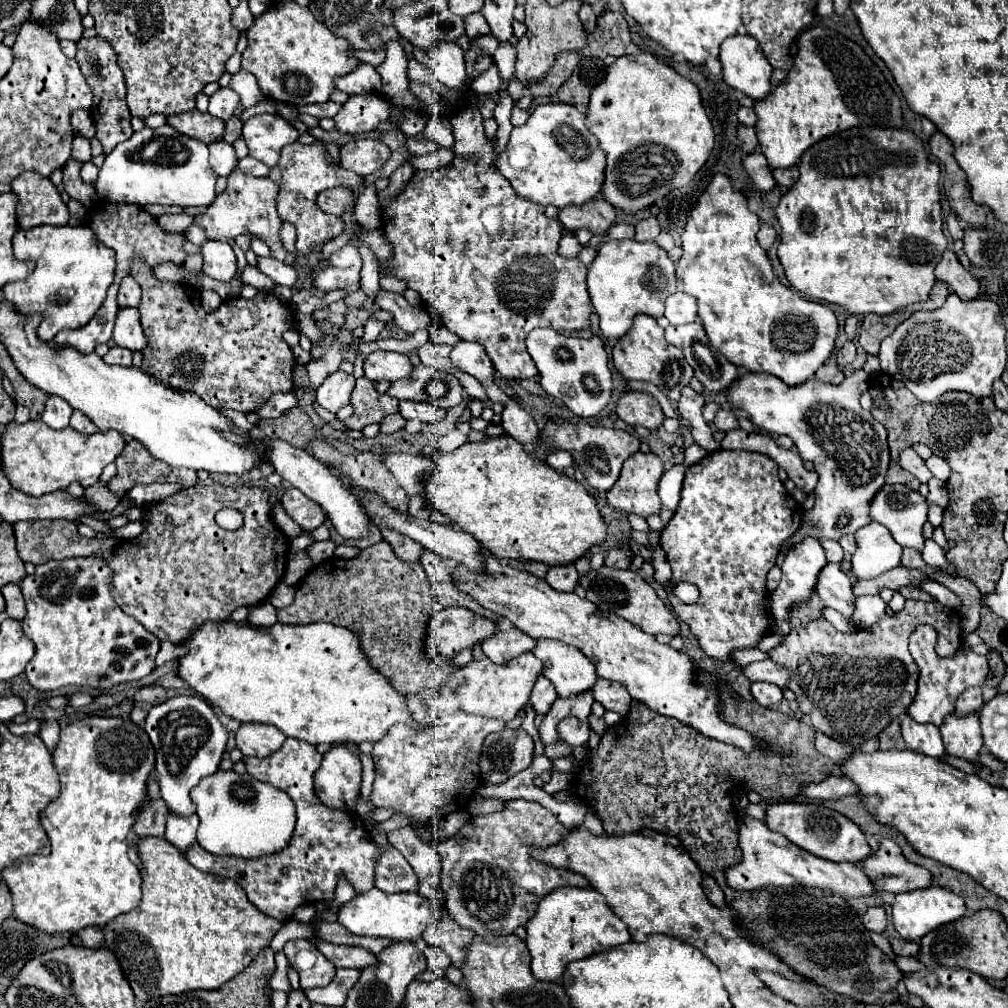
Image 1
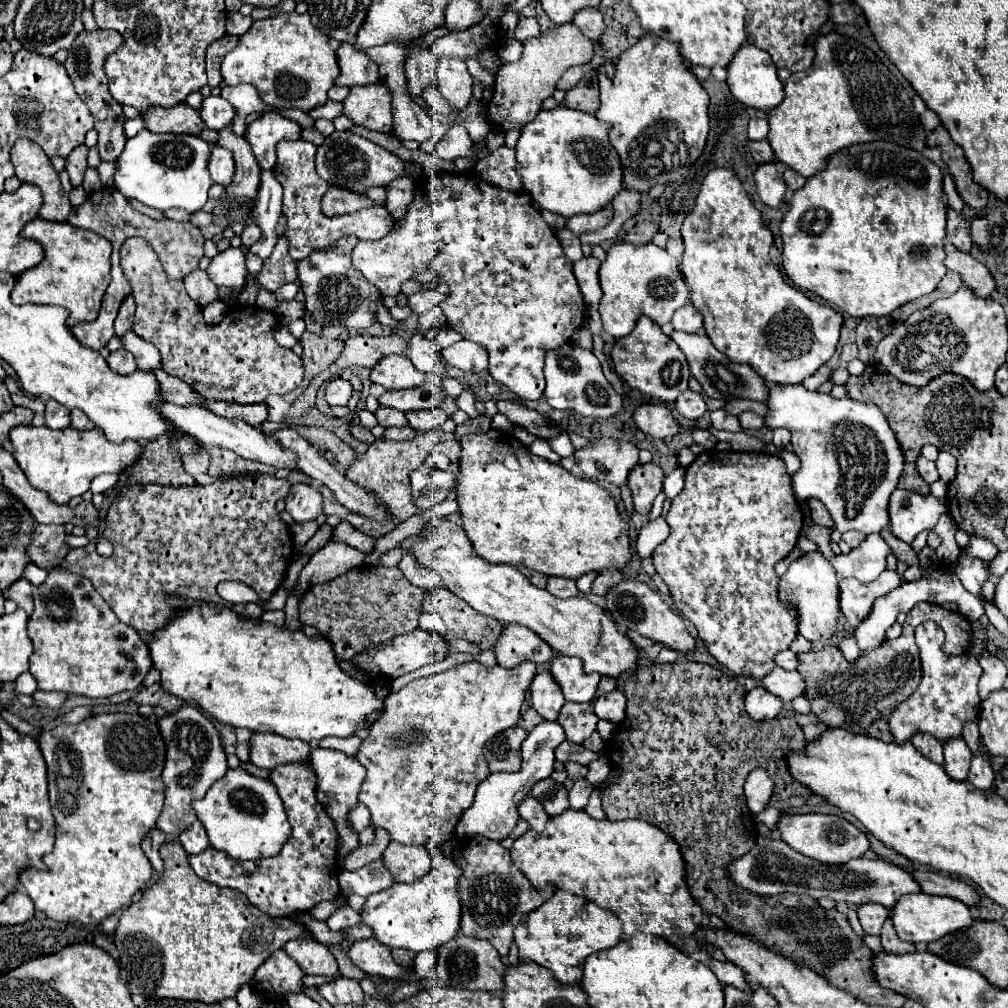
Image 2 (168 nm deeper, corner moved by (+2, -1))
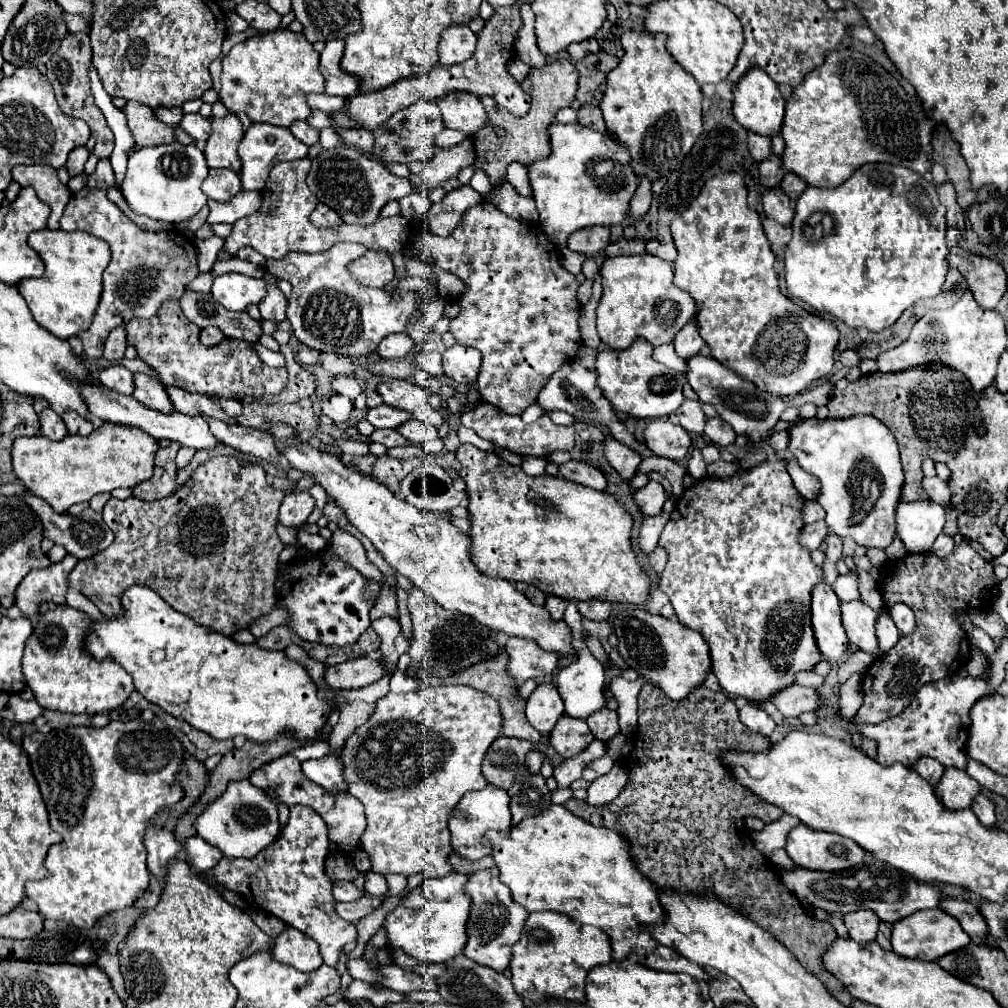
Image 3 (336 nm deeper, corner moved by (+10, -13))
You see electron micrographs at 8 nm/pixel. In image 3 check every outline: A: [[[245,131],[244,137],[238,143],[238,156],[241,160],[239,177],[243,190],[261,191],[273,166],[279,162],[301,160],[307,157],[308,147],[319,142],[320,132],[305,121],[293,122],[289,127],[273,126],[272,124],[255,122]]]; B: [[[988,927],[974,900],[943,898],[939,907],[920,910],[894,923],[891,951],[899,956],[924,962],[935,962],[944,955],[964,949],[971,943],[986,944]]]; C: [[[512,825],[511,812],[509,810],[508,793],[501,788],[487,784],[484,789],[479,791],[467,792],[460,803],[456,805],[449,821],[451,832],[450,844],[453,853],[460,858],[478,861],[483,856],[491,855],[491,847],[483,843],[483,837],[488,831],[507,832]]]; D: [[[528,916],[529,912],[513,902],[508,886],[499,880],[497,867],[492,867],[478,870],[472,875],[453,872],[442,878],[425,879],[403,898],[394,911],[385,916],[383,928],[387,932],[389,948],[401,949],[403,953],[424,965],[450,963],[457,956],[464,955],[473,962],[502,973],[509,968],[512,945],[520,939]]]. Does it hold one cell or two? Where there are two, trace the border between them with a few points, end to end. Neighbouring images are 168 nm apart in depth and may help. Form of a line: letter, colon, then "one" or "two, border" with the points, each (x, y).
A: two, border (289, 127), (295, 137), (309, 146)
B: two, border (939, 906), (959, 922), (959, 925), (969, 936), (971, 942)
C: one
D: two, border (469, 875), (464, 891), (471, 900), (471, 905), (466, 922), (467, 941), (463, 954)

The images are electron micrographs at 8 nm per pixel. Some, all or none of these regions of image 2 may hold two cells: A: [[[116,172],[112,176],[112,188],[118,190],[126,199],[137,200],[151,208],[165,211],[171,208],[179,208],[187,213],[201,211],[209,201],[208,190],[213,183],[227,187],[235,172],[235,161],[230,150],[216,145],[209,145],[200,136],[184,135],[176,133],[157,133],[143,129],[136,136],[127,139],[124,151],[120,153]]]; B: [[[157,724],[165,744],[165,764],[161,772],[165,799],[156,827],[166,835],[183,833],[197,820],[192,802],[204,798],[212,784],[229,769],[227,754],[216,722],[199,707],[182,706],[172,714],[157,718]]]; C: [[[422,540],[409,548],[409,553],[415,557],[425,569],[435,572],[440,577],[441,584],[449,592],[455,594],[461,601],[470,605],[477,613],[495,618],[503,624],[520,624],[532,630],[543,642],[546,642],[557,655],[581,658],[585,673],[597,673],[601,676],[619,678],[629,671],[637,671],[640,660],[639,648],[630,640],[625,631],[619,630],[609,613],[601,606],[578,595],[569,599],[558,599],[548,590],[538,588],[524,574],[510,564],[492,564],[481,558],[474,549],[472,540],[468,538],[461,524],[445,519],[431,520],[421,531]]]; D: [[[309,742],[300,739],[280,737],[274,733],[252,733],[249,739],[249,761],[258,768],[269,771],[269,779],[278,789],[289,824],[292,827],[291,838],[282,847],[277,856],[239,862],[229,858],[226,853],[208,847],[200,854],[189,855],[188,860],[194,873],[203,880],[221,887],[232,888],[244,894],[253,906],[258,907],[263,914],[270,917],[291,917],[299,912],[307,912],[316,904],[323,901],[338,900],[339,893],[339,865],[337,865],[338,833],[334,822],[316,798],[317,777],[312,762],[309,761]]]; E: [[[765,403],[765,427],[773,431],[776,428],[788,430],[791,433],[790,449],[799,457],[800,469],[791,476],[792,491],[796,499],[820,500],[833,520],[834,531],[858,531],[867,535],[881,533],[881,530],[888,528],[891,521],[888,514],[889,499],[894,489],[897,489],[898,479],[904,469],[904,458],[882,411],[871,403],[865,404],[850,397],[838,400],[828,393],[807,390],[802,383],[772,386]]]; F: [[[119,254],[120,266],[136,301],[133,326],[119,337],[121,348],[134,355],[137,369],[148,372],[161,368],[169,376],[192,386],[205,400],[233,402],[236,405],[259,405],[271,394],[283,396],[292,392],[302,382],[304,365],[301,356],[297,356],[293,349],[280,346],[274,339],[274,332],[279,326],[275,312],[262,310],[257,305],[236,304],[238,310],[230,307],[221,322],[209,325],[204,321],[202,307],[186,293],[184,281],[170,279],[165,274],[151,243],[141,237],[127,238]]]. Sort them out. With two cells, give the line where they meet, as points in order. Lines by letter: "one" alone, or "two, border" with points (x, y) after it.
A: two, border (212, 146), (207, 161), (207, 168), (213, 182)
B: one
C: one
D: two, border (308, 761), (291, 761), (275, 765), (268, 770)
E: one
F: two, border (131, 329), (143, 339), (149, 341), (159, 352), (161, 367)

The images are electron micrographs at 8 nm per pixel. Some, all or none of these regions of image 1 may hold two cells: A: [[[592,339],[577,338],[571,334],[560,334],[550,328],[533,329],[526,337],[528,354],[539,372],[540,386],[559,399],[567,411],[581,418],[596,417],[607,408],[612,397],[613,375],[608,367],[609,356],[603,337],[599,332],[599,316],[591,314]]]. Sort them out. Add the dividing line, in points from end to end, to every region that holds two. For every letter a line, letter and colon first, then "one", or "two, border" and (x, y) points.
A: one

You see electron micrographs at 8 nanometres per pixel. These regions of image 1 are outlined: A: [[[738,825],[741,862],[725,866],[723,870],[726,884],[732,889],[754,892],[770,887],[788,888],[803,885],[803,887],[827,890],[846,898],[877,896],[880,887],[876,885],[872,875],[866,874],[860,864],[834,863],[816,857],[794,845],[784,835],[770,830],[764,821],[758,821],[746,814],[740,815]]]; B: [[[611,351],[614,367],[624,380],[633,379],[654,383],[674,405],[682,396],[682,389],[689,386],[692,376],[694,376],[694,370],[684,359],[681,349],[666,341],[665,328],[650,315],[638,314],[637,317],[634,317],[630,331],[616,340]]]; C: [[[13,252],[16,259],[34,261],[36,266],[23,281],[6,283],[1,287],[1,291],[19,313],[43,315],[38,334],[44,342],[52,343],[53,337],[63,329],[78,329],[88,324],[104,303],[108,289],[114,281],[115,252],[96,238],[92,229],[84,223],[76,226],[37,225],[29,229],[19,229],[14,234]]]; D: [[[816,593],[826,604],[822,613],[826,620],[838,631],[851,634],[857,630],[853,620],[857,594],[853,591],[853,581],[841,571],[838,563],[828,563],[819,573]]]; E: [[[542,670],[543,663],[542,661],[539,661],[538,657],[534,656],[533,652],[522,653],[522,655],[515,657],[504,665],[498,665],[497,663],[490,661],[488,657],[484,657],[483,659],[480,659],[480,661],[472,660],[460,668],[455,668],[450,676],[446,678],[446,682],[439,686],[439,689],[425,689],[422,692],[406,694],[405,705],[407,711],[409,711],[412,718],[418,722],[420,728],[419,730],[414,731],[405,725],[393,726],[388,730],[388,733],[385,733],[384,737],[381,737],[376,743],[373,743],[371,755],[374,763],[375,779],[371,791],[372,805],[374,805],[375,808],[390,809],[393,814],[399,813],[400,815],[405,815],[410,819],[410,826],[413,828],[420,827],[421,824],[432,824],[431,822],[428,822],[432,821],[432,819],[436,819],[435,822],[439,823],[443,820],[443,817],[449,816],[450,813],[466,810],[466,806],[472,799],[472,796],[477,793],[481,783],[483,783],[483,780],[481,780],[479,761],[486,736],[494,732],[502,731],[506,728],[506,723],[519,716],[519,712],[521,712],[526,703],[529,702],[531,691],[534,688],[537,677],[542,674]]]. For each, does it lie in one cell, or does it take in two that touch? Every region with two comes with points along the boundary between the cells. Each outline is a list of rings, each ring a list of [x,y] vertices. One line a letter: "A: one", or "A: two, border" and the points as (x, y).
A: one
B: one
C: one
D: two, border (826, 607), (837, 610), (843, 616), (852, 618)
E: one

